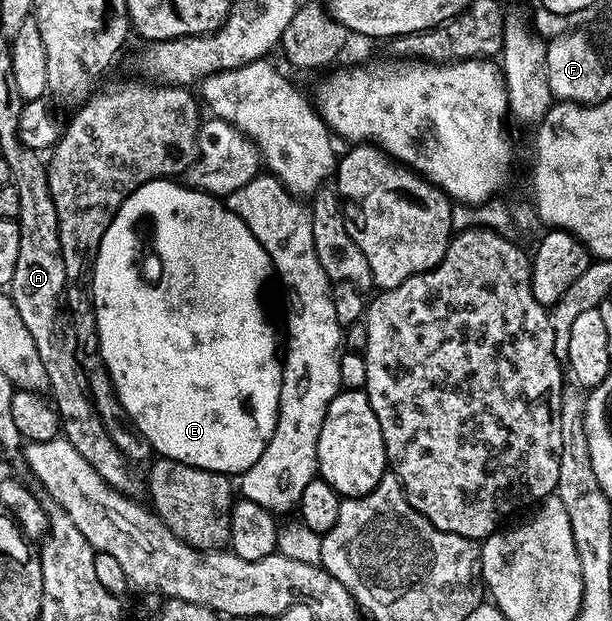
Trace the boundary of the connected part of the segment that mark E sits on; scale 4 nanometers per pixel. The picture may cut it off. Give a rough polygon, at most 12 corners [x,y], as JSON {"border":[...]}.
{"border":[[158,178],[94,261],[102,363],[155,455],[241,476],[283,359],[265,250]]}

